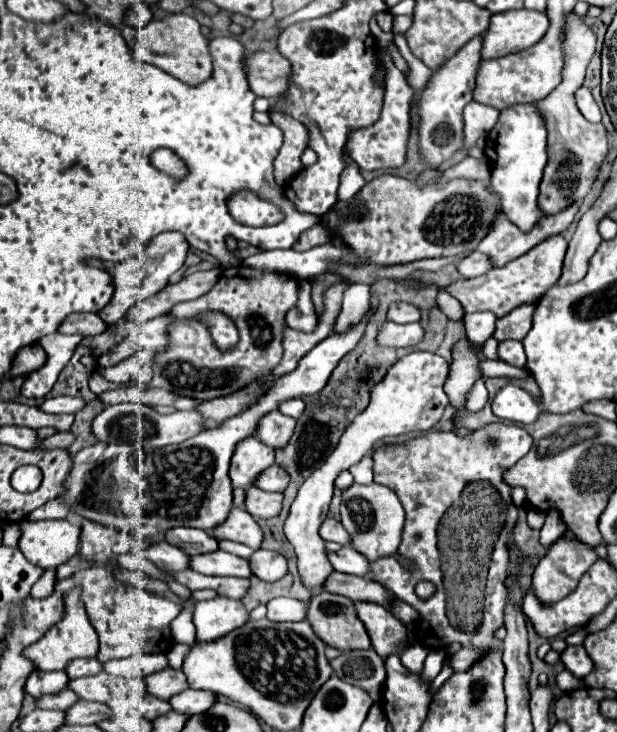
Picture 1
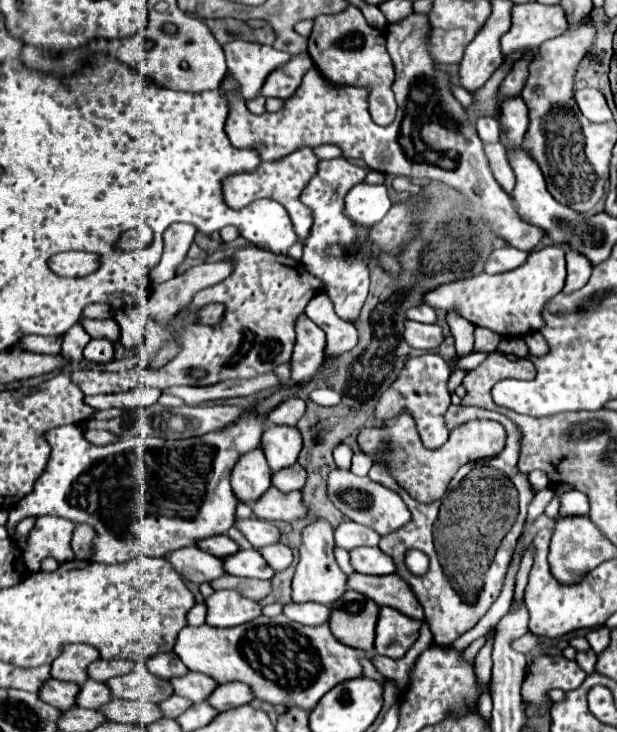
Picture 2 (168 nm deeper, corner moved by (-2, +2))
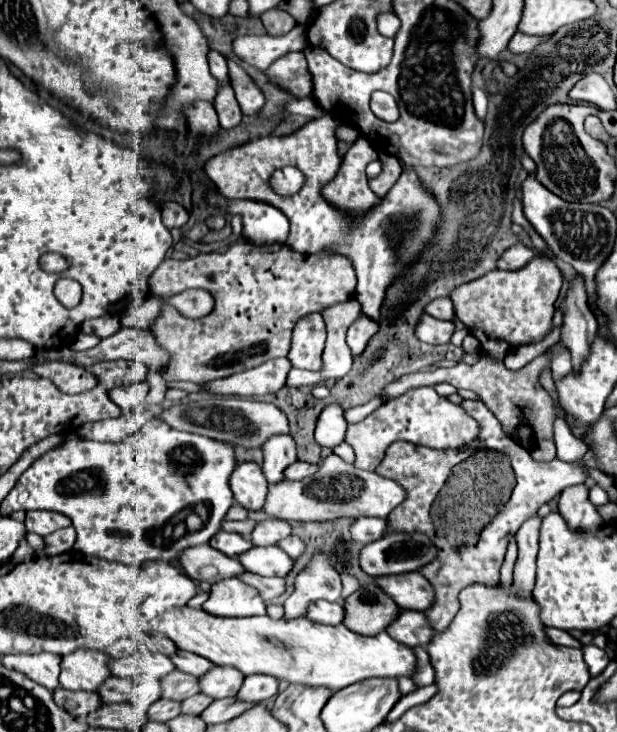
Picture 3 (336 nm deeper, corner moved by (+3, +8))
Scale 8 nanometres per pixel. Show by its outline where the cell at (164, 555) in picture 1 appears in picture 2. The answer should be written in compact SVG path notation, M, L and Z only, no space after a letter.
M184 548L184 550L176 550L168 556L168 560L172 562L174 570L194 582L194 584L202 584L202 582L212 582L220 576L226 574L224 570L224 560L216 558L200 548Z

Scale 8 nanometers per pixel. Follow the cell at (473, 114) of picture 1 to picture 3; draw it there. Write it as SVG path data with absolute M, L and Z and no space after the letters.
M517 32L511 40L509 40L509 46L507 46L507 50L511 52L511 54L531 54L535 48L537 48L537 44L541 44L541 42L547 42L547 38L551 38L551 36L525 36L525 34L521 34L521 32Z

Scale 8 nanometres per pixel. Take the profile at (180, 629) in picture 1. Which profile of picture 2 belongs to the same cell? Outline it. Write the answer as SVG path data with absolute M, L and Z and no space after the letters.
M196 604L196 606L192 606L186 618L188 618L188 624L192 624L192 626L204 624L204 622L206 622L206 606L204 606L204 604Z

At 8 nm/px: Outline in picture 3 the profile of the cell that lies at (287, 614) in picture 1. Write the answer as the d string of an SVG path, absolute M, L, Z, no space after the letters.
M315 600L309 604L307 614L309 620L313 622L323 622L323 624L341 624L343 620L343 606L337 602L327 602L327 600Z

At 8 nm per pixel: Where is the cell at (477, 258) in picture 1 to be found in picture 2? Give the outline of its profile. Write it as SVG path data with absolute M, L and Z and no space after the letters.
M512 246L494 250L494 252L492 252L492 258L488 258L488 268L486 268L486 272L498 274L498 272L514 270L514 268L518 268L520 264L524 264L526 258L528 258L528 252L518 250L518 248L512 248Z

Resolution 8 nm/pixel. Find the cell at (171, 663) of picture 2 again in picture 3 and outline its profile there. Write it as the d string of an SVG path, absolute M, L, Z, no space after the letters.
M177 650L173 656L169 656L171 662L175 664L177 670L183 670L187 674L193 674L193 676L201 676L205 674L207 670L213 668L213 664L209 660L203 660L201 656L195 656L191 652L183 652L183 650Z

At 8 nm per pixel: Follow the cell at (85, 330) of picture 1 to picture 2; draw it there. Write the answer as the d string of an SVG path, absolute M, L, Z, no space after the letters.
M106 318L106 320L80 320L84 330L92 336L92 338L104 338L110 342L116 342L120 338L120 328L116 324L114 318Z

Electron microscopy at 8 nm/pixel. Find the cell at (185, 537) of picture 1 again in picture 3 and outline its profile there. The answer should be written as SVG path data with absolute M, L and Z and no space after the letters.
M223 530L217 532L209 540L209 546L213 546L215 550L219 550L219 552L223 552L227 556L239 556L241 552L253 548L253 544L247 538L243 538L239 534L233 534L233 532L223 532Z

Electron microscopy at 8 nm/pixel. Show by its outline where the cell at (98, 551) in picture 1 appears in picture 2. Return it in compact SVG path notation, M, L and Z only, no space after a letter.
M78 524L74 534L72 534L72 550L76 554L76 558L88 558L88 554L92 554L92 538L94 538L94 530L90 526Z

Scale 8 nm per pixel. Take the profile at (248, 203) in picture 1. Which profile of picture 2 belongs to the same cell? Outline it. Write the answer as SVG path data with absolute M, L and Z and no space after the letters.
M302 146L298 150L294 150L292 154L280 158L280 160L274 160L274 162L260 162L260 166L252 172L240 172L240 174L232 174L228 176L224 182L222 182L222 188L224 188L224 200L228 206L232 206L234 210L240 210L248 204L252 204L254 200L260 200L260 198L270 198L270 200L276 200L280 202L288 214L290 214L290 220L294 224L294 230L296 230L296 236L298 236L298 242L294 244L294 248L288 250L288 254L296 260L302 258L302 248L304 248L304 240L308 238L310 234L310 228L312 228L312 212L308 210L306 204L300 202L300 194L302 190L306 188L306 184L316 176L318 172L318 158L314 154L314 148L310 146Z

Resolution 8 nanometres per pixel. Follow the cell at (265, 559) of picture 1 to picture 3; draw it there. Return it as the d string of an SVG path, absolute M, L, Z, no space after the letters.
M289 536L289 538L281 540L277 546L283 548L283 552L287 552L287 556L291 556L291 558L297 558L303 552L303 548L305 548L301 538L297 538L297 536Z

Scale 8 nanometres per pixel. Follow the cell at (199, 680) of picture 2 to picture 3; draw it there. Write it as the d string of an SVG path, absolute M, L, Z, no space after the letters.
M211 668L207 676L199 676L199 690L211 698L235 696L243 682L243 674L235 668Z

